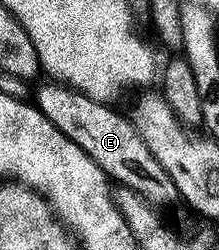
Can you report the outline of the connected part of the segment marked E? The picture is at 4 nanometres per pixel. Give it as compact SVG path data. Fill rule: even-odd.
M44 80L36 90L34 104L62 132L62 136L69 138L98 168L102 168L113 183L130 188L138 192L147 202L164 208L167 202L177 201L178 195L174 188L174 180L166 176L162 164L154 160L150 148L138 136L135 126L127 117L124 118L107 102L99 102L86 96L80 90L73 90L63 82Z

